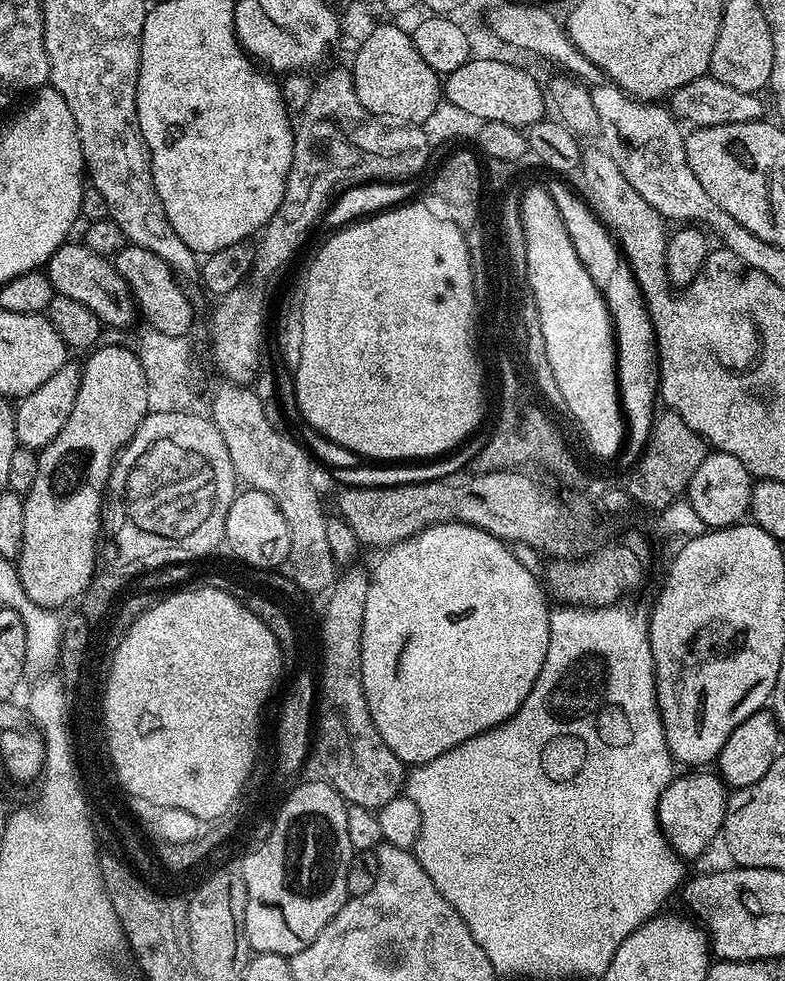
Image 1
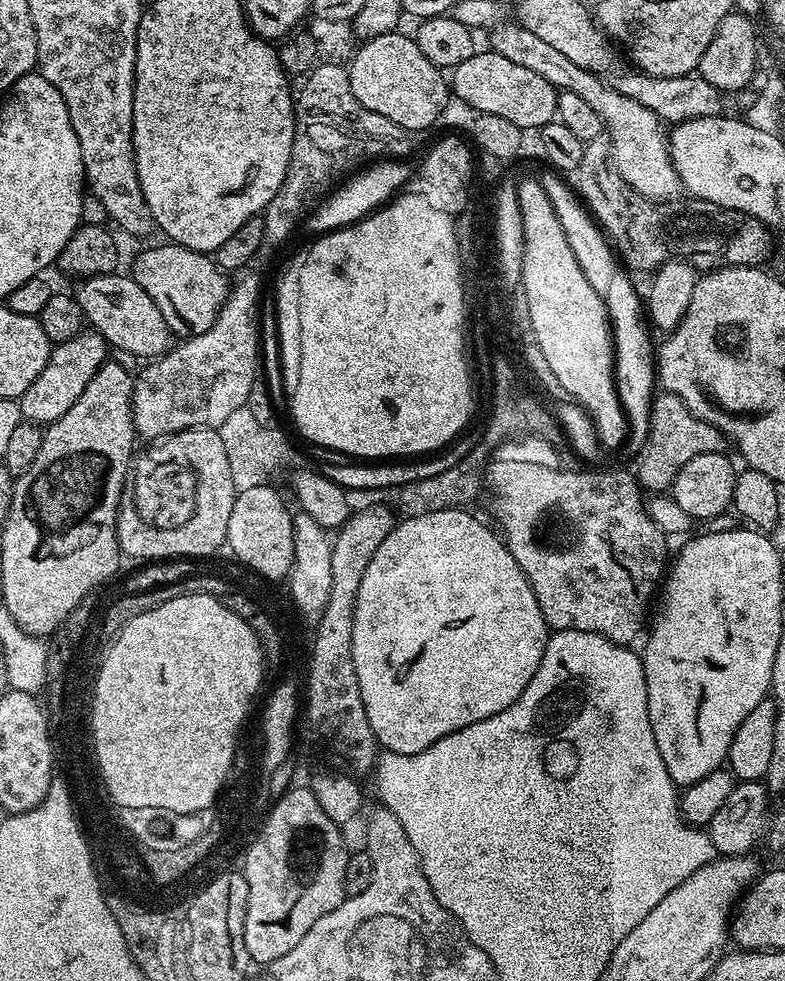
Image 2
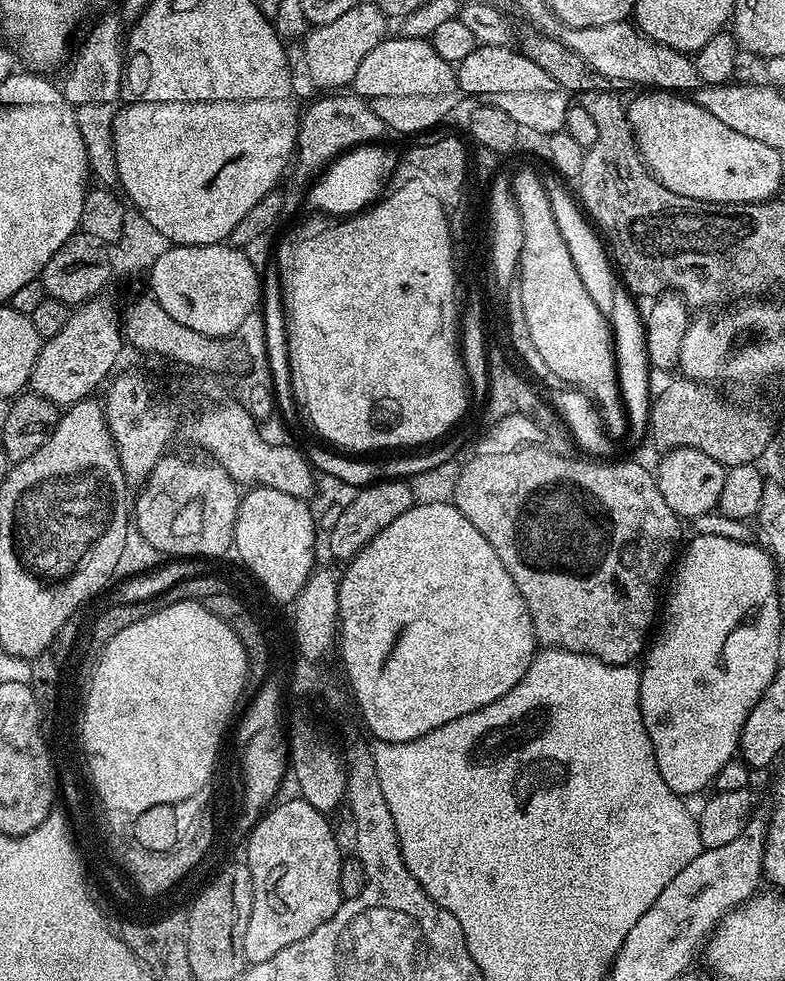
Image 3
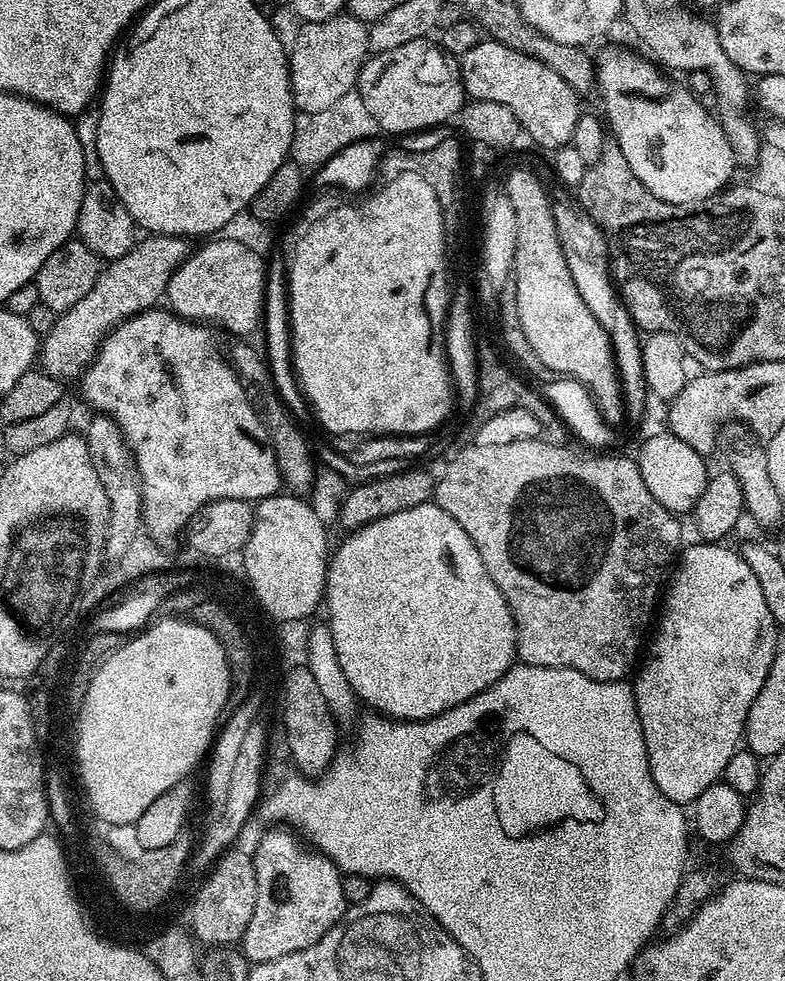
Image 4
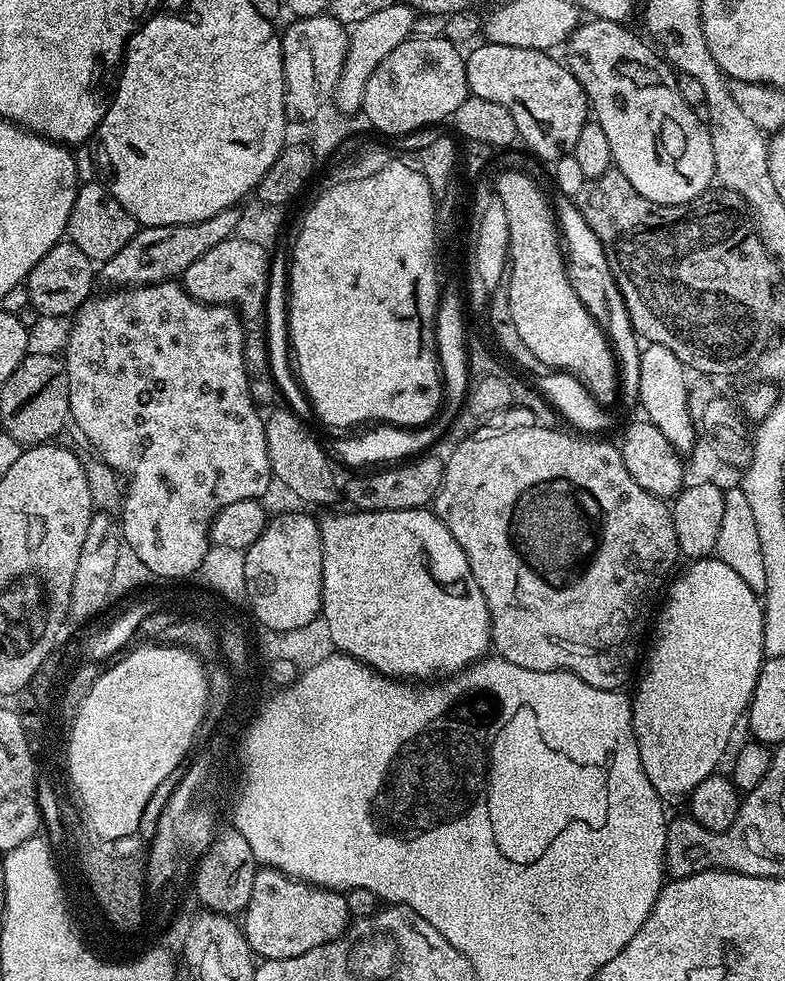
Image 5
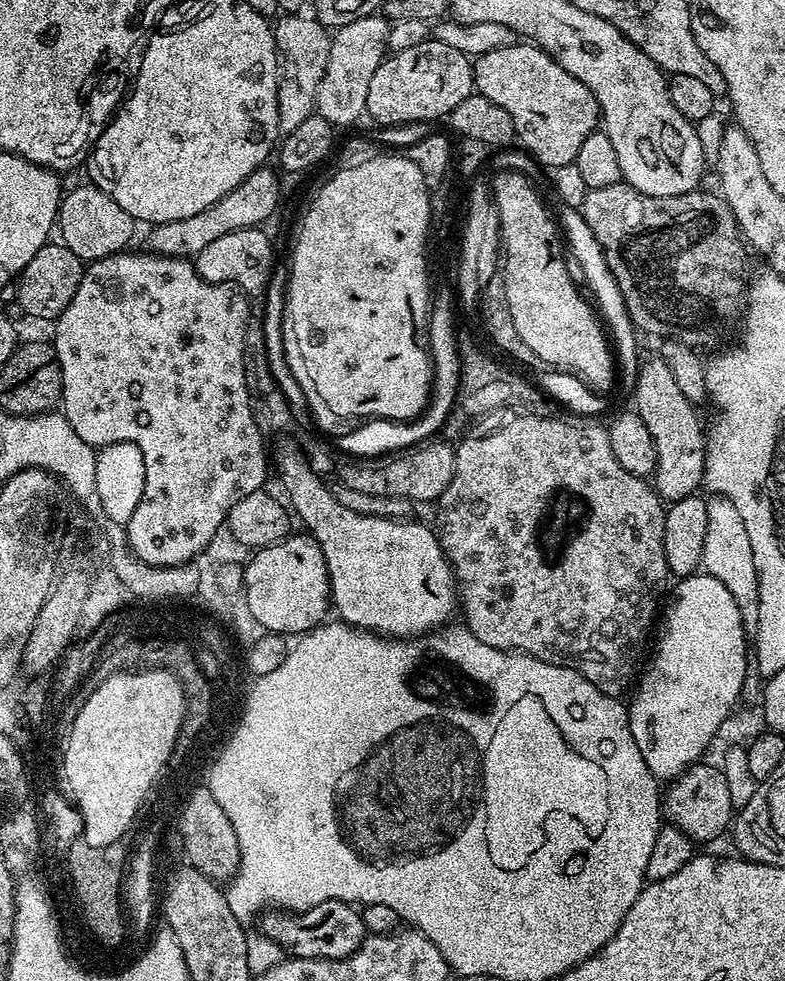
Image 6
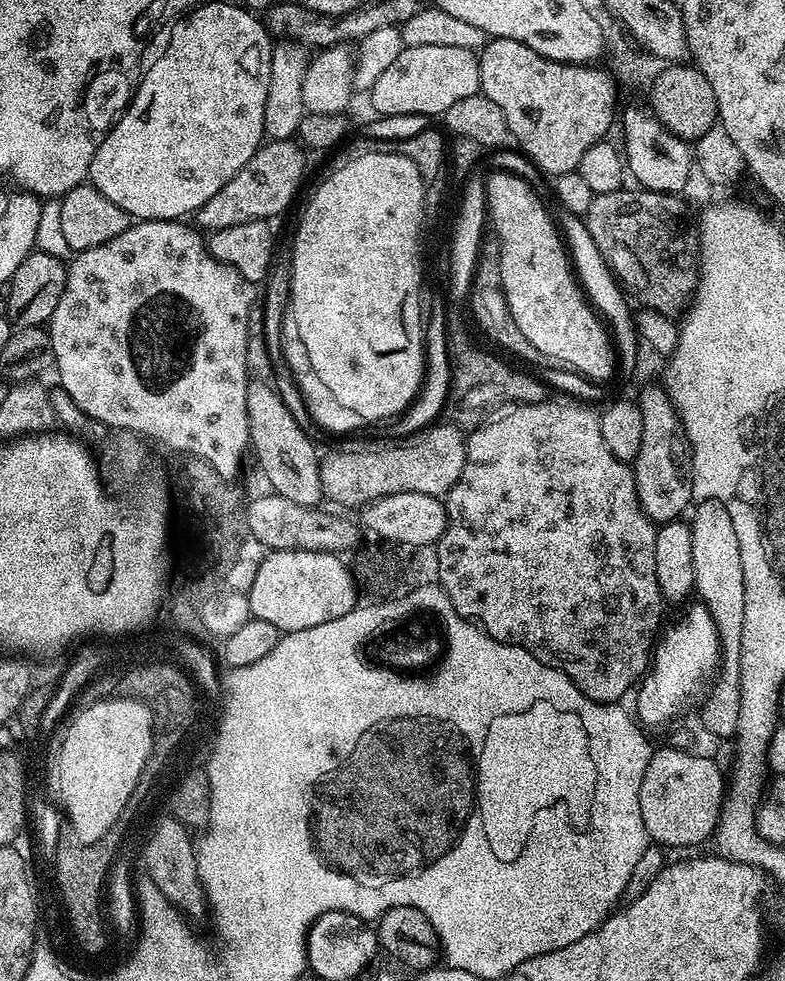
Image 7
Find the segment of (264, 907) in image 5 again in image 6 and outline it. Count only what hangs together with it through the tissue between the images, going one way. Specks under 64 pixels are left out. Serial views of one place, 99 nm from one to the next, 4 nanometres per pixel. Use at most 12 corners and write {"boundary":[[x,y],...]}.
{"boundary":[[341,900],[272,910],[263,935],[289,957],[341,960],[366,935]]}

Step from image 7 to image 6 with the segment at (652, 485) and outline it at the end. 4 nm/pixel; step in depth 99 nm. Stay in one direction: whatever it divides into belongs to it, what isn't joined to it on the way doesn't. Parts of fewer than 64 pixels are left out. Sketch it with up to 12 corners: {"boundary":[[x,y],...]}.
{"boundary":[[661,358],[636,375],[665,502],[703,485],[706,428]]}

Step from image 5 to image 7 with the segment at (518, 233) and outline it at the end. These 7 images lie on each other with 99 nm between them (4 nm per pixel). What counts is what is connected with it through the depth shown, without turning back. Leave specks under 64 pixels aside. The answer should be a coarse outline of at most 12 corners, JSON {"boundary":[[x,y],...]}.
{"boundary":[[521,176],[484,181],[510,314],[590,380],[618,364],[557,221]]}

